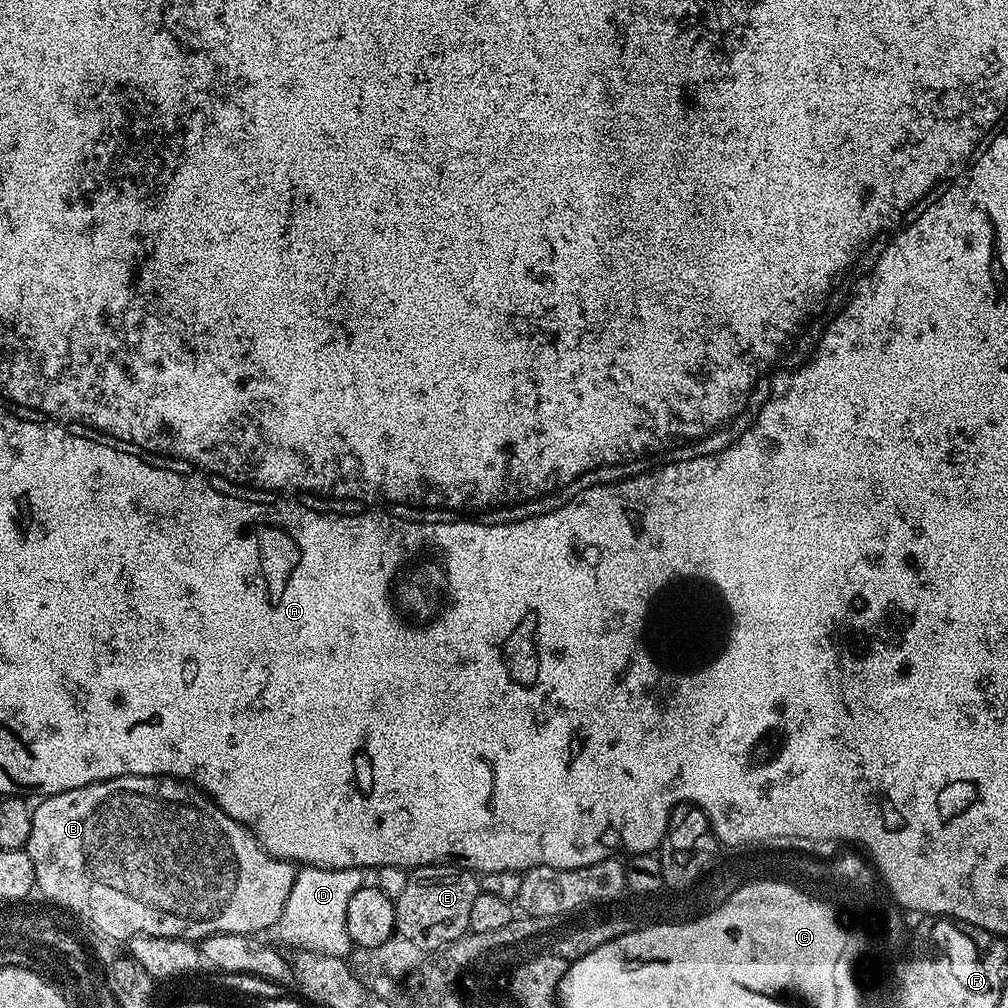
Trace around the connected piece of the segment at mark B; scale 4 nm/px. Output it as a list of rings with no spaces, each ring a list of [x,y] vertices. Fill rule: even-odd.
[[[119,776],[109,780],[99,780],[90,786],[78,786],[78,790],[66,790],[62,794],[45,796],[32,810],[32,825],[28,839],[27,853],[34,866],[36,888],[52,904],[60,908],[69,908],[76,916],[81,916],[93,933],[110,941],[134,939],[136,937],[160,937],[162,939],[199,942],[216,932],[230,934],[264,934],[264,931],[275,929],[282,908],[290,898],[290,888],[294,886],[297,865],[291,860],[278,860],[271,856],[257,842],[255,836],[243,828],[230,814],[226,814],[213,800],[191,783],[177,780],[174,776]]]

